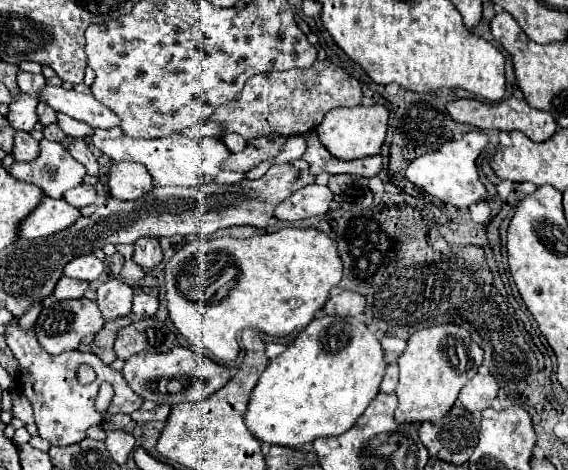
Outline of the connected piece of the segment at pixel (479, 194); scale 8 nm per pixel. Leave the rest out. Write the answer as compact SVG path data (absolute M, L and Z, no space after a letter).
M470 131L458 141L450 141L444 147L440 147L434 153L428 153L424 157L416 157L408 169L406 169L406 179L412 181L416 187L426 191L428 195L452 203L456 207L470 207L474 203L480 203L488 197L486 187L480 181L478 169L476 169L476 159L482 153L482 149L488 145L488 137L482 131Z

